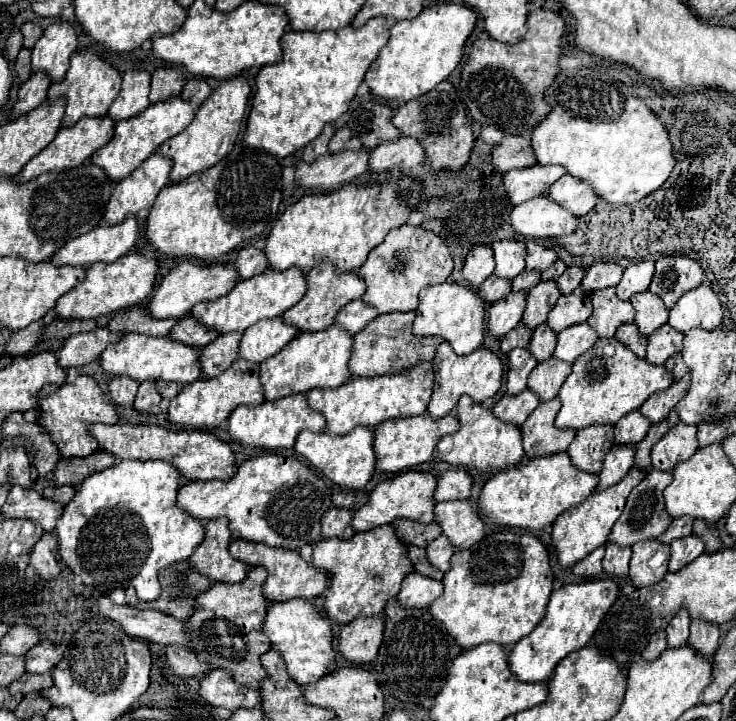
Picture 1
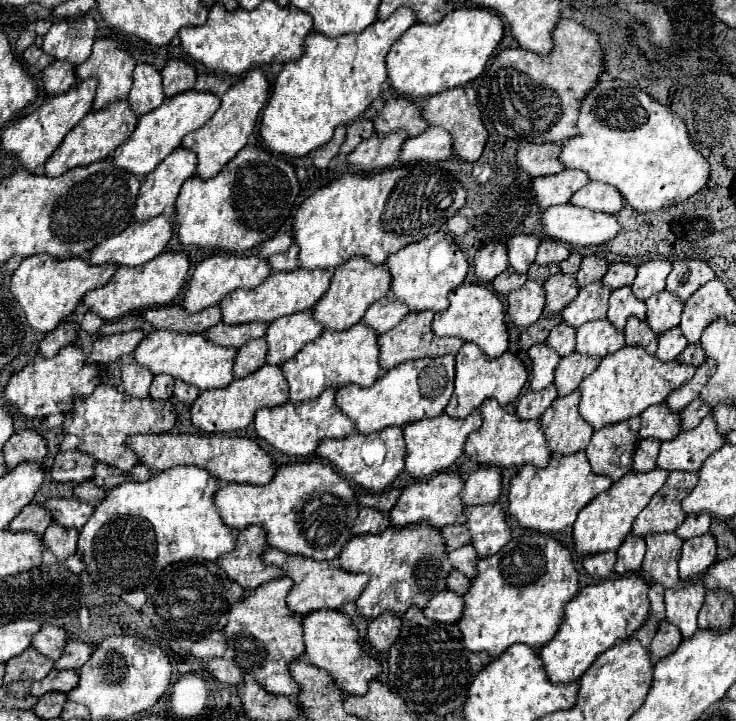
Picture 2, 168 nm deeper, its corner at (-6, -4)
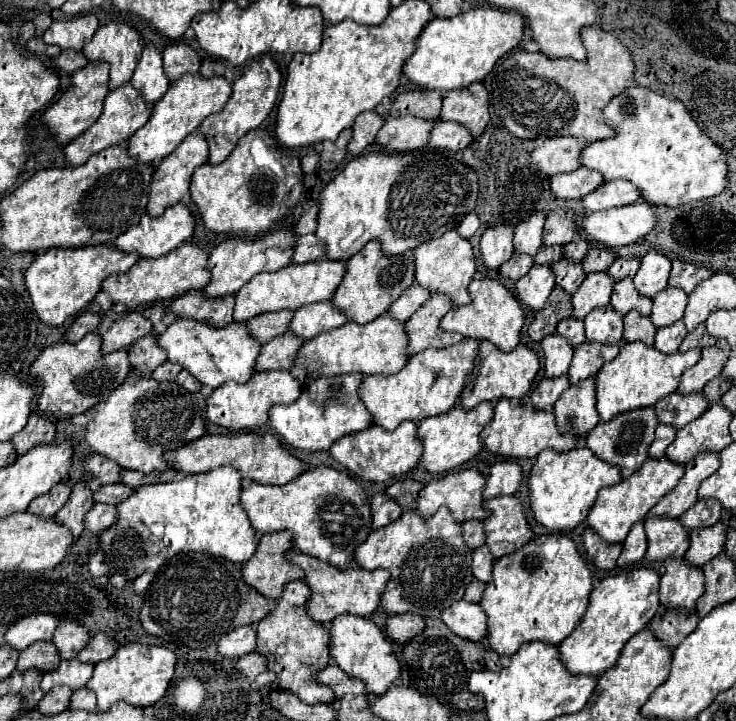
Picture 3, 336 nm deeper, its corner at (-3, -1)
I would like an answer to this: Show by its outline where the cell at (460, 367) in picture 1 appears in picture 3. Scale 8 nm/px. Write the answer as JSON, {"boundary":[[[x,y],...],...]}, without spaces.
{"boundary":[[[481,341],[479,343],[479,369],[477,373],[469,375],[461,397],[459,397],[459,405],[463,409],[473,409],[475,405],[479,405],[481,401],[493,401],[493,399],[521,399],[533,383],[533,377],[539,371],[539,357],[533,349],[525,347],[525,345],[517,345],[513,351],[505,353],[499,351],[493,343],[489,341]]]}

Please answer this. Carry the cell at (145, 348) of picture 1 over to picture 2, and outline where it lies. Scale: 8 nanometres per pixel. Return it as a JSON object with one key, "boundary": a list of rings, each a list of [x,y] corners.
{"boundary":[[[156,330],[148,334],[134,352],[136,362],[148,366],[152,374],[170,374],[174,378],[184,380],[186,384],[198,386],[200,390],[212,390],[228,386],[234,380],[234,358],[238,350],[218,346],[210,342],[204,334],[186,334],[174,330]]]}

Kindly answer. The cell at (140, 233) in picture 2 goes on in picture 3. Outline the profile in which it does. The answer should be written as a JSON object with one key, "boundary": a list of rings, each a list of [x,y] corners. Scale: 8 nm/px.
{"boundary":[[[173,205],[173,207],[165,209],[165,213],[161,217],[155,217],[155,219],[149,217],[149,215],[143,215],[139,225],[131,227],[129,231],[121,233],[115,239],[113,247],[123,251],[123,253],[137,253],[137,255],[141,255],[145,259],[157,259],[157,257],[167,255],[171,249],[179,247],[187,239],[191,239],[193,229],[195,229],[195,221],[193,221],[191,211],[187,207],[183,207],[183,205]]]}

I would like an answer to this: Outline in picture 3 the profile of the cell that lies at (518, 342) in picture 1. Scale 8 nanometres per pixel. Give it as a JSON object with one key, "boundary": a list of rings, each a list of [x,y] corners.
{"boundary":[[[555,287],[555,291],[547,299],[547,305],[533,317],[533,323],[529,325],[527,333],[533,341],[541,341],[543,337],[555,333],[557,323],[569,315],[571,315],[571,295]]]}

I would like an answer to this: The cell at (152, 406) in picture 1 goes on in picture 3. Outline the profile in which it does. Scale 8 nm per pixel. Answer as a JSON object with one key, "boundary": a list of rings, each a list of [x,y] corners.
{"boundary":[[[163,363],[163,365],[159,365],[159,367],[153,371],[151,377],[155,377],[159,383],[161,383],[161,381],[173,381],[173,379],[179,375],[179,371],[181,371],[179,365],[175,365],[175,363]]]}

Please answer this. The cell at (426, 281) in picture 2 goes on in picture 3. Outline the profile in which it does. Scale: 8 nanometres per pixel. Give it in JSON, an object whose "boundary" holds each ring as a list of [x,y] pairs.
{"boundary":[[[447,231],[439,239],[431,239],[423,243],[421,247],[411,251],[413,265],[415,265],[415,283],[433,291],[433,293],[443,293],[453,299],[453,305],[465,305],[469,303],[469,293],[467,285],[475,273],[475,257],[469,241],[459,237],[455,231]]]}

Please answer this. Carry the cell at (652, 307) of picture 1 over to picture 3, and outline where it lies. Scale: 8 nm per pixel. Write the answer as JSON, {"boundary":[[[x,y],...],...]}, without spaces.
{"boundary":[[[667,287],[653,297],[653,311],[649,319],[657,329],[667,327],[683,317],[685,305],[687,305],[687,293],[681,289]]]}

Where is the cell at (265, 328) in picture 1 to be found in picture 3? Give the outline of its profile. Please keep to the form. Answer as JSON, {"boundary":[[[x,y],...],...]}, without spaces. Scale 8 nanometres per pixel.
{"boundary":[[[331,301],[313,303],[313,305],[305,305],[295,311],[293,319],[289,321],[289,333],[297,335],[303,341],[309,341],[323,331],[341,327],[345,321],[347,317],[341,311],[337,311],[331,305]]]}

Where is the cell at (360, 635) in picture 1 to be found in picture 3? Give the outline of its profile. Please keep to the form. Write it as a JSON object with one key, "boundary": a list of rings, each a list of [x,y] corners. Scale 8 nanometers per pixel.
{"boundary":[[[399,613],[399,615],[389,615],[385,621],[385,633],[389,639],[395,643],[405,643],[419,635],[423,631],[425,623],[421,615],[415,613]]]}

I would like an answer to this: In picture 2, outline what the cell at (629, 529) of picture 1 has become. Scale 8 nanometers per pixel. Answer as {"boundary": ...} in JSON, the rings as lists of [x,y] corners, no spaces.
{"boundary":[[[670,472],[666,484],[654,494],[650,504],[638,514],[632,534],[650,532],[674,532],[686,518],[682,500],[698,484],[698,472]]]}

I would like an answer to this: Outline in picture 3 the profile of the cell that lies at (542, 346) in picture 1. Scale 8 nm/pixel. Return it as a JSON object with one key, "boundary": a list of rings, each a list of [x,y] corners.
{"boundary":[[[567,317],[557,325],[557,335],[563,335],[565,339],[569,339],[571,347],[577,347],[585,341],[585,331],[583,331],[583,321]]]}

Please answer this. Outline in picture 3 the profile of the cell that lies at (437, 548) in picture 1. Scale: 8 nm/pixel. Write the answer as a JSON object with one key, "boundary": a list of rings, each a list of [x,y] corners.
{"boundary":[[[485,545],[473,549],[473,561],[471,561],[471,571],[473,577],[477,577],[479,581],[487,583],[491,581],[491,567],[493,567],[493,555],[489,553],[489,549]]]}

